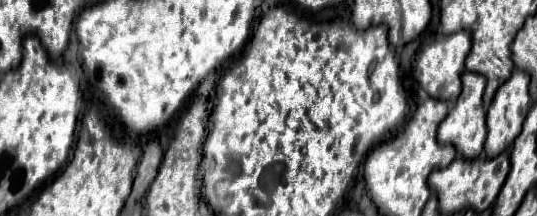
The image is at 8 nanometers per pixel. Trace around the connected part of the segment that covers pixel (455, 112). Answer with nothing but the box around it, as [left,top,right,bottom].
[438,71,486,159]

